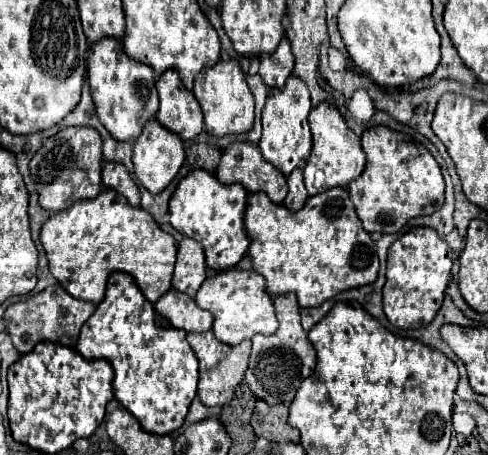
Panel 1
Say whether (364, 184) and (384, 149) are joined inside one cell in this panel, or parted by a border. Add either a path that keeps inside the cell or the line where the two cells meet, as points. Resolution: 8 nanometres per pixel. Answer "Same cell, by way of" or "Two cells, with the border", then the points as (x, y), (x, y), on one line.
Same cell, by way of (370, 187), (383, 162)

